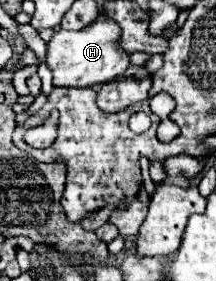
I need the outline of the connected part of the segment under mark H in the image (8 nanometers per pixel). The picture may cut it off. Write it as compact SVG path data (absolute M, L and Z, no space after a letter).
M98 17L96 23L82 31L58 31L48 41L46 65L52 71L56 87L94 87L108 83L126 71L128 53L114 45L120 37L120 27L110 17Z

